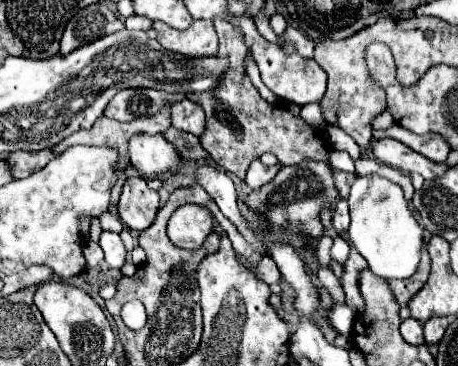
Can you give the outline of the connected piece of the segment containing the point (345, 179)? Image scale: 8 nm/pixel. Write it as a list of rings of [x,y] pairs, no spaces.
[[[331,168],[333,170],[333,180],[335,180],[335,186],[337,186],[337,192],[339,192],[339,196],[349,196],[349,188],[351,188],[351,184],[353,184],[353,180],[357,178],[357,174],[349,174],[349,172],[341,172],[341,170],[335,170],[335,168]]]

